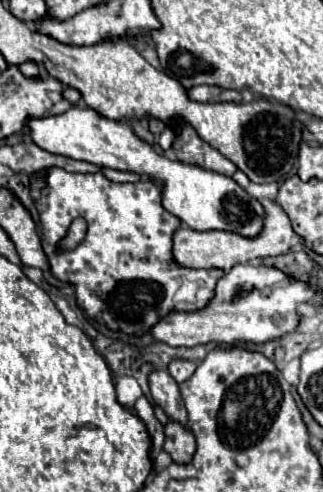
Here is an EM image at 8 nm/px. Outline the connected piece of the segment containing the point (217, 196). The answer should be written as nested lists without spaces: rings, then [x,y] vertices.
[[[71,105],[65,113],[59,115],[27,117],[25,127],[33,143],[49,153],[89,161],[99,167],[135,171],[139,175],[157,179],[163,187],[163,207],[191,229],[225,229],[241,233],[245,237],[255,237],[261,231],[263,209],[259,201],[249,197],[245,189],[239,187],[231,177],[201,169],[197,165],[171,161],[163,153],[157,153],[151,145],[135,137],[131,127],[121,121],[111,121],[91,107]]]

